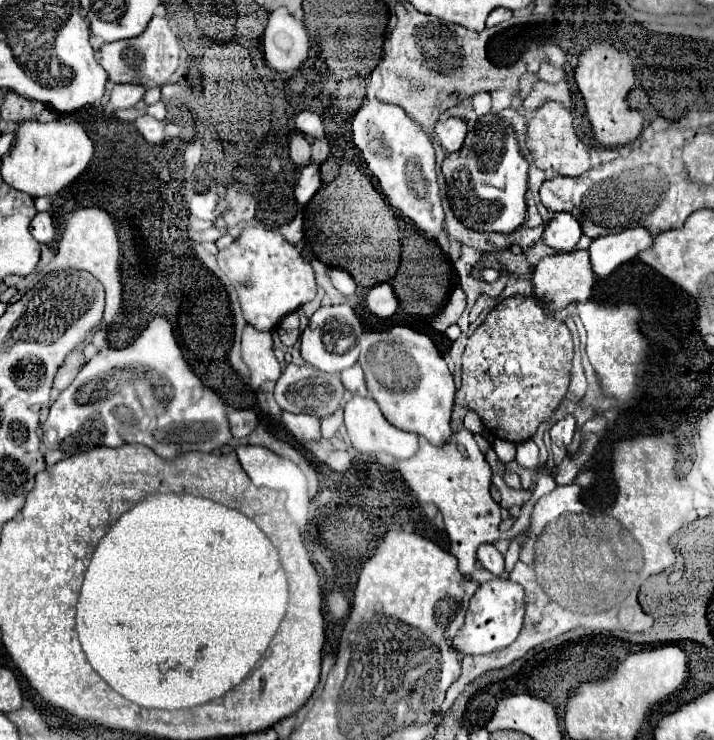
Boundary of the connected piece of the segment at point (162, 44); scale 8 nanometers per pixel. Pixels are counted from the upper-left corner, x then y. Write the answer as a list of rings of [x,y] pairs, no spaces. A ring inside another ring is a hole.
[[[154,16],[140,36],[104,44],[100,50],[100,66],[108,72],[110,84],[140,84],[144,88],[164,86],[178,68],[178,60],[180,60],[178,38],[170,30],[168,20],[162,16]]]

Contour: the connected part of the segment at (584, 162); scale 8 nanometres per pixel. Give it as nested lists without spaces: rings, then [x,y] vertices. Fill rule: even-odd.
[[[544,102],[528,122],[526,132],[528,150],[534,156],[534,162],[542,170],[550,170],[560,176],[582,176],[590,170],[590,156],[584,142],[576,136],[572,126],[572,114],[558,102]]]

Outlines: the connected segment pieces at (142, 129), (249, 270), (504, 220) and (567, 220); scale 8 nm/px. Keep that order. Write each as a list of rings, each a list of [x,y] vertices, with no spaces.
[[[140,116],[136,122],[136,128],[138,128],[138,132],[148,140],[148,142],[152,142],[152,144],[162,144],[164,140],[166,140],[166,136],[164,136],[164,122],[160,122],[160,120],[156,120],[156,118],[152,118],[152,116]]]
[[[248,226],[224,250],[218,252],[218,266],[238,292],[244,318],[256,330],[272,330],[276,324],[316,296],[316,274],[312,264],[284,236],[272,230]]]
[[[486,114],[482,118],[478,118],[476,126],[468,132],[464,148],[458,152],[452,152],[450,156],[446,156],[444,164],[442,164],[442,172],[446,176],[446,184],[448,184],[448,200],[450,200],[450,208],[454,212],[454,216],[470,230],[476,232],[498,232],[498,234],[512,234],[516,232],[524,220],[526,220],[526,184],[528,184],[528,162],[522,158],[520,150],[518,150],[518,142],[514,136],[512,126],[502,120],[496,114]]]
[[[560,212],[544,226],[542,242],[556,252],[570,252],[576,248],[580,236],[582,230],[578,220],[568,212]]]

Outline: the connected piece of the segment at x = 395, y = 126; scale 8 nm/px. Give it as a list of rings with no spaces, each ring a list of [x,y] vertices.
[[[380,100],[360,106],[352,120],[354,144],[362,150],[370,172],[378,178],[388,202],[408,216],[420,230],[436,238],[442,232],[444,210],[440,204],[436,182],[436,158],[434,148],[426,132],[408,114],[396,106]]]

